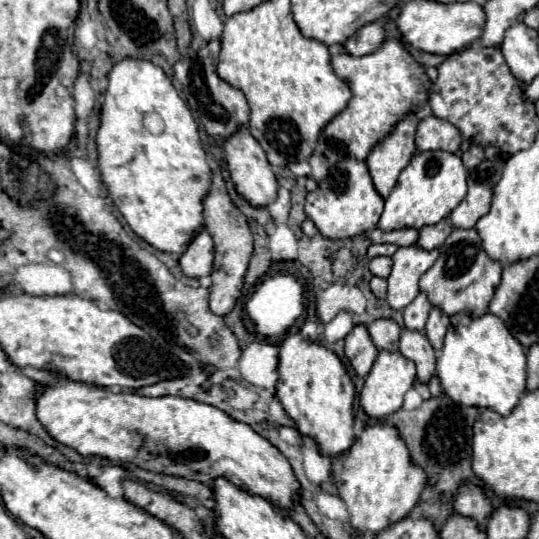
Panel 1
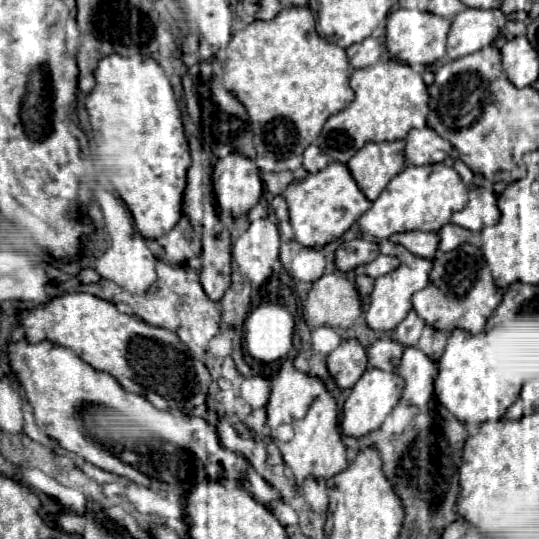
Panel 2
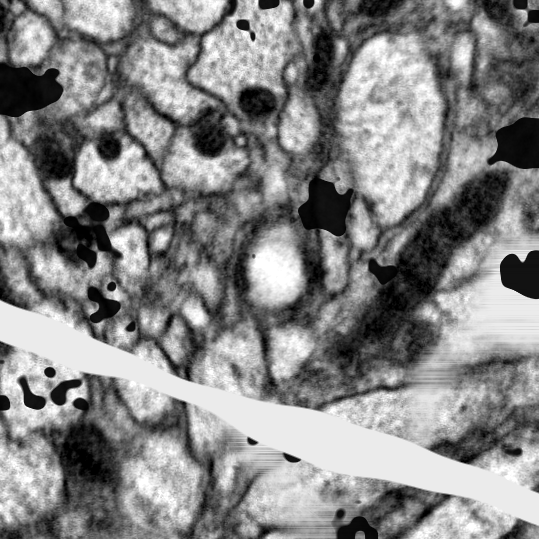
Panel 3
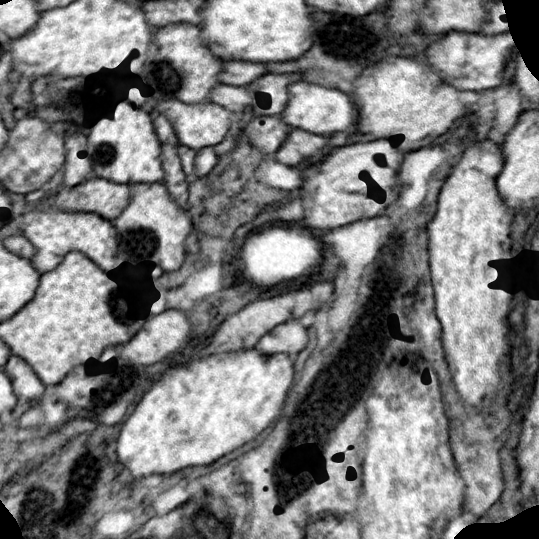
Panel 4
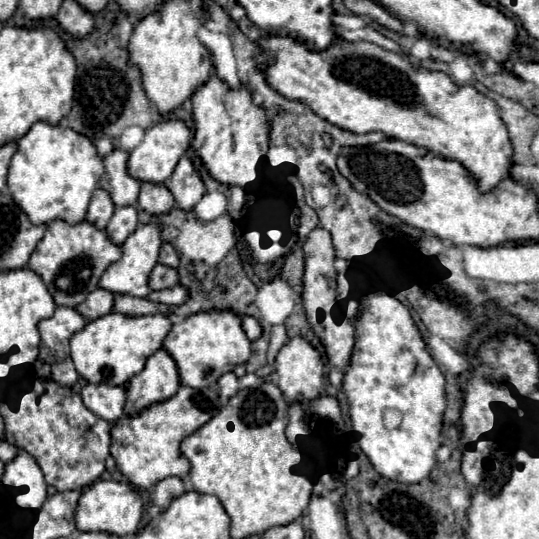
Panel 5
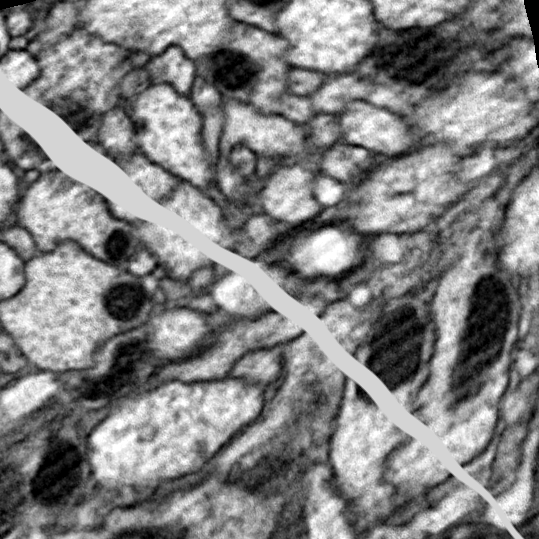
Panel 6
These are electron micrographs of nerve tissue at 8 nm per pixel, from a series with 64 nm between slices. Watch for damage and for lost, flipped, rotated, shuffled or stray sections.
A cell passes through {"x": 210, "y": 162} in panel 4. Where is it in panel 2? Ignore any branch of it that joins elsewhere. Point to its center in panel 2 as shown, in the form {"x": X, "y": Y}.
{"x": 377, "y": 269}

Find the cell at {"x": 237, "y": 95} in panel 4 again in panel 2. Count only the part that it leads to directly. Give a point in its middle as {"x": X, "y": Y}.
{"x": 408, "y": 333}

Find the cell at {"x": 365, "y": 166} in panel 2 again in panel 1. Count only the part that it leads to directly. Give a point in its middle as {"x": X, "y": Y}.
{"x": 387, "y": 161}

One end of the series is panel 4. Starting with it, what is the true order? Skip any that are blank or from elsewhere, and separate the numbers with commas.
4, 3, 1, 5, 6, 2

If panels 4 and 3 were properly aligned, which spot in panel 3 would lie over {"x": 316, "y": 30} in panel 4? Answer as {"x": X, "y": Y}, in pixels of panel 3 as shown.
{"x": 68, "y": 427}

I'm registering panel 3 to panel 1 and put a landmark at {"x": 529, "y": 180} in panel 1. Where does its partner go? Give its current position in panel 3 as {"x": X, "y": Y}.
{"x": 11, "y": 176}

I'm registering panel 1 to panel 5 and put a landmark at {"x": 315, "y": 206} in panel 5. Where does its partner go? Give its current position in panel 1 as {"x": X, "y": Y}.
{"x": 222, "y": 331}

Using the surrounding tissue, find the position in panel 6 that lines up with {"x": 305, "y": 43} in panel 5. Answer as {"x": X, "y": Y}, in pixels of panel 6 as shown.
{"x": 505, "y": 244}

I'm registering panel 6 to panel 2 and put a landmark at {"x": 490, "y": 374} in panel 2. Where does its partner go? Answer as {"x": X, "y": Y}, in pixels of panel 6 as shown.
{"x": 328, "y": 20}

